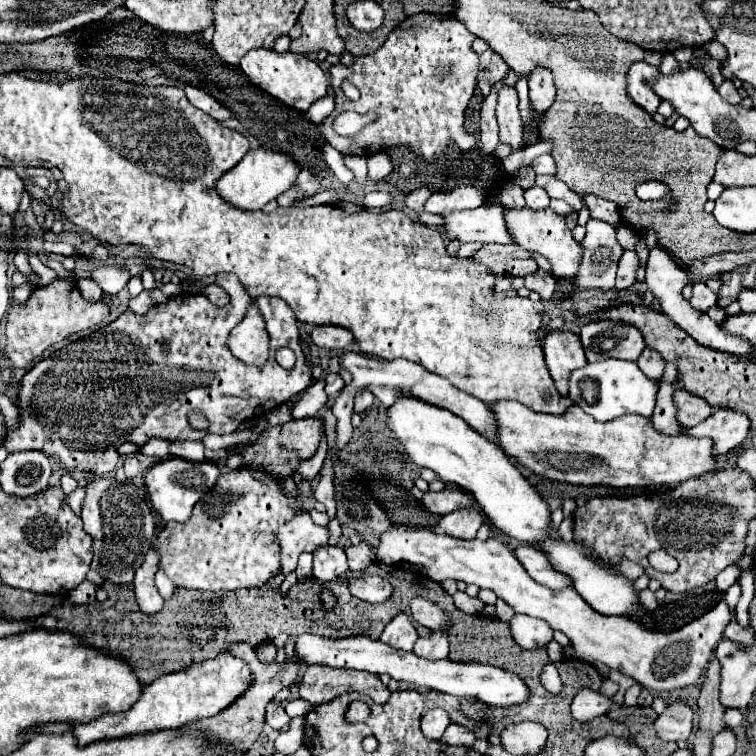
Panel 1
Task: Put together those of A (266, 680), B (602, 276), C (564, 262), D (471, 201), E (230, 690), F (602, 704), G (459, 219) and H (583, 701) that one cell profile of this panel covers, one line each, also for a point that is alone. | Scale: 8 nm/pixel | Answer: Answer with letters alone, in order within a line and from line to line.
A
B
C
D
E
F H
G

